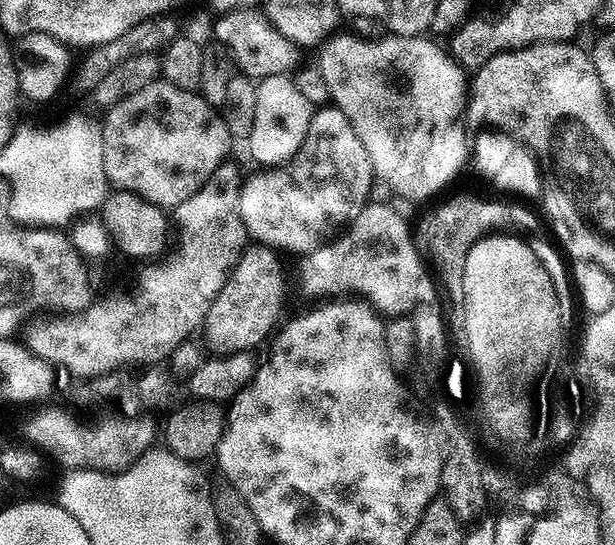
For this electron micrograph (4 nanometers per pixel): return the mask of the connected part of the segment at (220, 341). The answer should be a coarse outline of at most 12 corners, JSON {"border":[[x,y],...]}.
{"border":[[251,244],[203,321],[206,349],[254,351],[276,329],[280,255]]}

